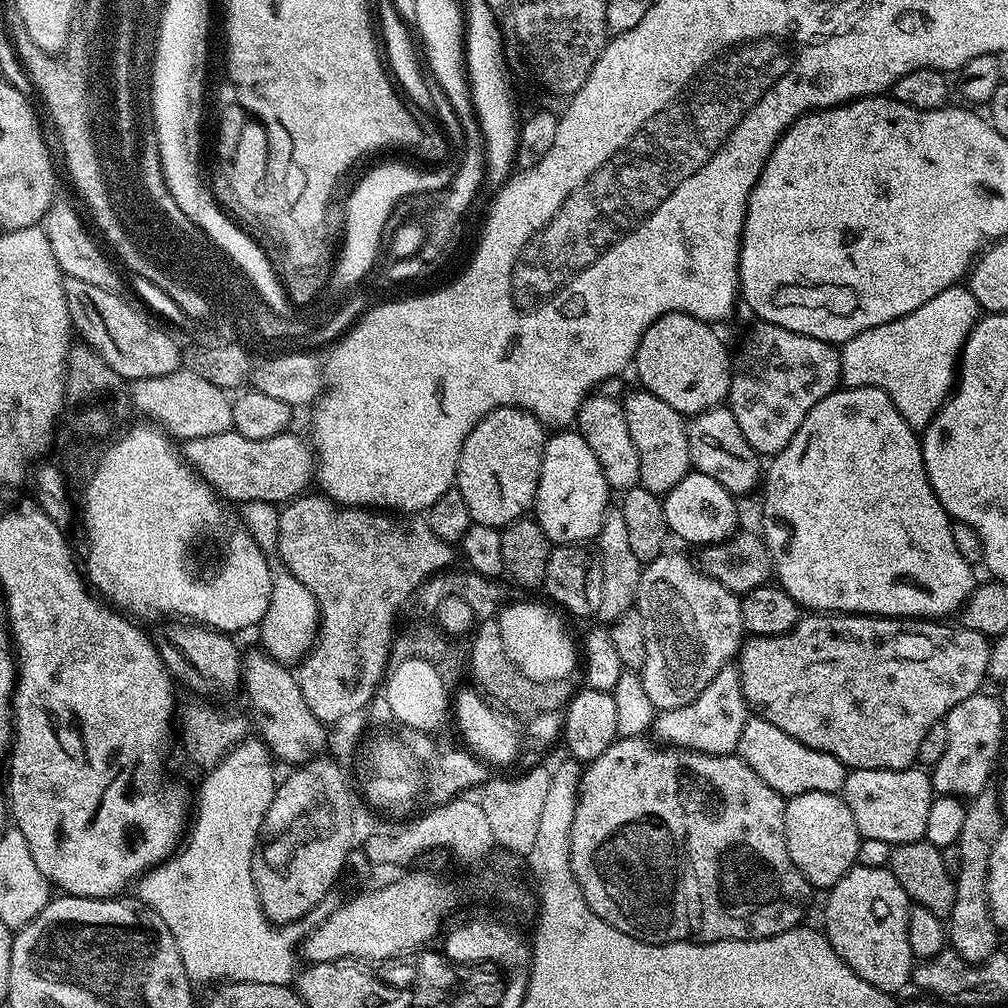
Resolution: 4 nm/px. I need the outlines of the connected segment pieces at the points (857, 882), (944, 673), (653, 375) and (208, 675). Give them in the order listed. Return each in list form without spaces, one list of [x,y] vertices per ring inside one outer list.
[[[857,863],[832,888],[827,889],[822,931],[830,946],[870,986],[889,994],[897,994],[909,987],[914,957],[908,937],[908,910],[910,901],[906,890],[887,867],[871,868]]]
[[[804,614],[801,615],[794,627],[786,634],[777,636],[753,636],[749,635],[741,643],[738,653],[738,667],[740,670],[740,685],[744,701],[755,715],[760,716],[766,722],[778,726],[790,738],[798,738],[802,746],[810,750],[818,750],[826,754],[834,754],[838,762],[842,762],[849,770],[858,768],[889,768],[890,770],[902,770],[911,768],[917,763],[916,755],[918,746],[922,746],[922,738],[926,738],[926,730],[930,726],[941,723],[944,715],[958,702],[966,702],[966,698],[977,695],[988,676],[988,663],[992,645],[989,637],[978,630],[970,630],[963,626],[957,626],[952,622],[929,622],[924,618],[901,618],[899,616],[858,616],[855,614]]]
[[[671,312],[655,320],[646,334],[642,334],[642,342],[638,342],[634,369],[636,368],[636,376],[640,379],[639,387],[674,406],[674,410],[678,410],[685,418],[723,405],[728,399],[734,360],[730,352],[728,356],[723,338],[712,328],[715,327],[707,320],[699,320],[685,312]]]
[[[168,622],[155,637],[156,649],[165,668],[177,681],[184,680],[200,698],[220,698],[239,689],[242,684],[242,652],[236,649],[231,635],[213,632],[211,628],[197,626],[191,622]]]

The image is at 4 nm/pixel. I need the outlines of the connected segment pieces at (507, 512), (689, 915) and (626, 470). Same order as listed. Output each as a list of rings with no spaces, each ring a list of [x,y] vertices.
[[[496,408],[486,414],[470,430],[466,442],[462,446],[462,454],[458,458],[455,487],[460,489],[462,498],[466,498],[466,506],[470,506],[470,514],[474,524],[504,529],[509,524],[521,519],[524,512],[536,502],[536,487],[542,470],[542,454],[546,439],[545,425],[539,418],[521,408]]]
[[[643,735],[617,738],[605,752],[598,754],[598,758],[587,761],[580,778],[579,800],[569,832],[569,862],[590,910],[614,926],[614,930],[622,930],[622,934],[630,934],[630,938],[638,938],[647,944],[668,944],[672,940],[690,940],[697,944],[713,944],[715,940],[761,940],[797,927],[803,921],[800,919],[808,908],[808,899],[814,895],[814,889],[798,866],[794,866],[786,846],[785,797],[770,790],[770,786],[766,786],[766,782],[762,782],[739,755],[711,756],[671,746],[652,748],[653,741],[644,739],[648,738]]]
[[[599,394],[589,396],[582,402],[574,424],[580,436],[586,438],[586,446],[594,450],[594,458],[598,458],[598,466],[602,466],[602,474],[613,493],[623,494],[639,485],[640,455],[638,449],[634,447],[633,440],[630,439],[624,406],[619,399]]]

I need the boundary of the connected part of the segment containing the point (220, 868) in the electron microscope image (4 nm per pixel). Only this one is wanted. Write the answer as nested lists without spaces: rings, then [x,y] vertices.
[[[245,738],[241,744],[235,744],[200,784],[200,805],[194,808],[195,815],[197,812],[200,817],[193,828],[191,825],[186,843],[168,859],[148,869],[135,885],[138,899],[153,908],[158,918],[166,922],[170,934],[174,934],[178,954],[182,954],[182,966],[186,966],[188,979],[197,985],[212,986],[233,980],[291,985],[298,972],[296,956],[298,960],[298,949],[303,945],[304,937],[322,926],[322,922],[326,922],[326,918],[330,918],[342,903],[339,891],[327,892],[318,906],[293,924],[273,924],[262,910],[252,877],[252,857],[258,847],[264,815],[270,810],[270,802],[274,802],[276,793],[278,775],[272,764],[274,757],[263,740]]]

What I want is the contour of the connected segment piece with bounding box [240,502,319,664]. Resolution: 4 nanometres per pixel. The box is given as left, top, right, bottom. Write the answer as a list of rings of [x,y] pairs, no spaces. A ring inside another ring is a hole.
[[[250,502],[241,505],[240,512],[242,512],[242,526],[254,538],[255,544],[263,550],[271,576],[270,606],[267,607],[266,614],[258,626],[258,633],[260,632],[262,638],[261,647],[280,663],[295,663],[311,648],[319,631],[319,608],[316,599],[310,594],[310,590],[298,581],[298,578],[290,574],[289,568],[277,553],[280,517],[277,505]]]

